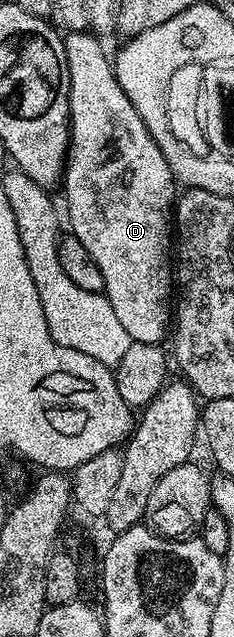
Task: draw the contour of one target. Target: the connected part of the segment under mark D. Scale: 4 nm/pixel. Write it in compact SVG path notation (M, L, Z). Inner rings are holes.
M68 31L63 34L64 38L64 54L66 55L66 59L68 60L68 74L70 75L70 95L68 96L68 128L70 130L70 136L68 138L68 155L64 163L64 176L62 178L62 190L64 189L64 201L68 204L68 217L66 213L66 221L72 224L72 229L70 229L71 236L76 237L78 239L78 243L82 243L82 247L86 247L86 251L90 256L92 256L92 261L94 263L98 263L98 271L102 271L102 279L104 280L104 296L110 299L110 307L114 307L114 315L118 315L118 319L122 322L122 327L126 327L126 335L130 335L130 339L134 342L138 343L154 343L155 345L161 344L165 339L164 336L169 336L170 326L174 321L174 269L170 264L170 254L174 249L174 225L173 225L173 217L174 217L174 202L178 197L178 181L172 176L170 163L166 159L166 155L162 155L162 151L158 147L158 143L154 143L154 139L150 135L150 131L146 127L146 123L142 123L142 119L138 115L138 111L134 107L134 103L130 103L130 99L126 99L126 91L122 91L122 87L118 83L118 79L116 78L116 71L113 65L113 62L110 60L110 57L107 57L104 54L104 49L102 46L101 38L93 35L88 31Z

